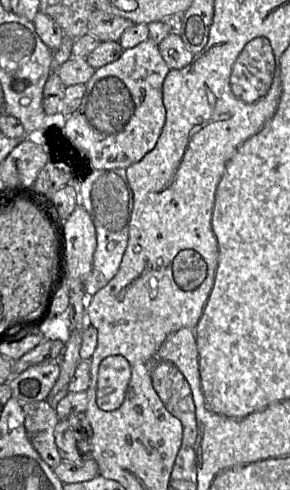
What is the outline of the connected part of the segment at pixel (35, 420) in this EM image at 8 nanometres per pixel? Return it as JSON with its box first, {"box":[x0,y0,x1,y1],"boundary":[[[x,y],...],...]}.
{"box":[22,400,62,469],"boundary":[[[46,400],[22,406],[27,436],[42,460],[52,469],[62,458],[55,443],[55,427],[60,418],[56,409]]]}

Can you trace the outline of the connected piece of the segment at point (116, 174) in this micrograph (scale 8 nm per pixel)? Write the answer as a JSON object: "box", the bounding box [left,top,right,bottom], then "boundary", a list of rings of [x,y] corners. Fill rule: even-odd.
{"box":[77,168,134,297],"boundary":[[[125,168],[90,169],[80,171],[77,178],[78,205],[90,215],[96,230],[96,249],[93,255],[92,270],[84,282],[88,297],[94,296],[117,274],[128,244],[129,223],[132,215],[134,193],[129,184]]]}

